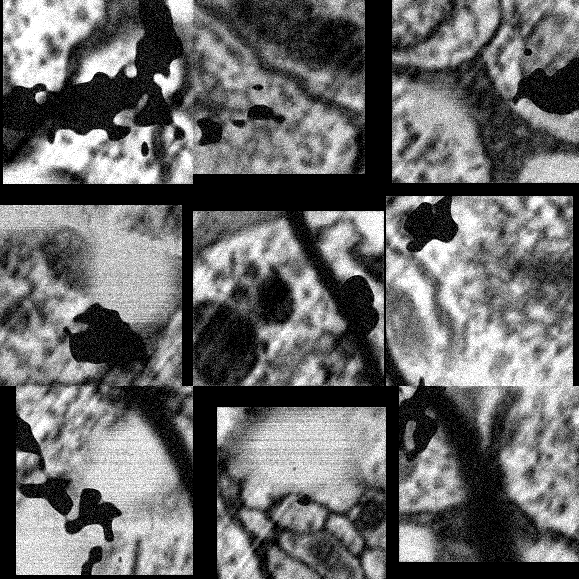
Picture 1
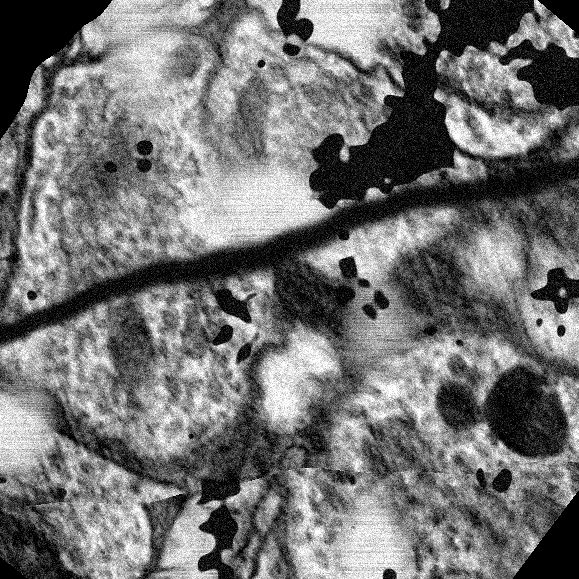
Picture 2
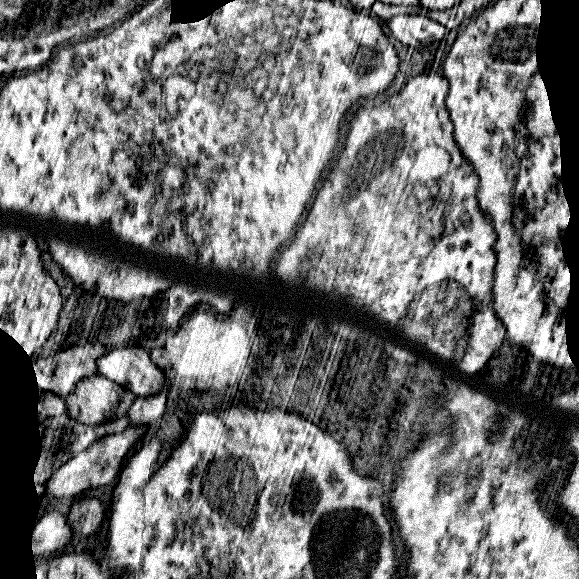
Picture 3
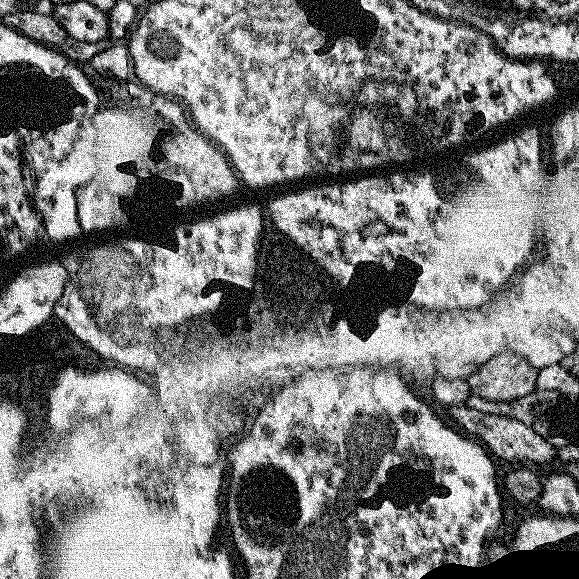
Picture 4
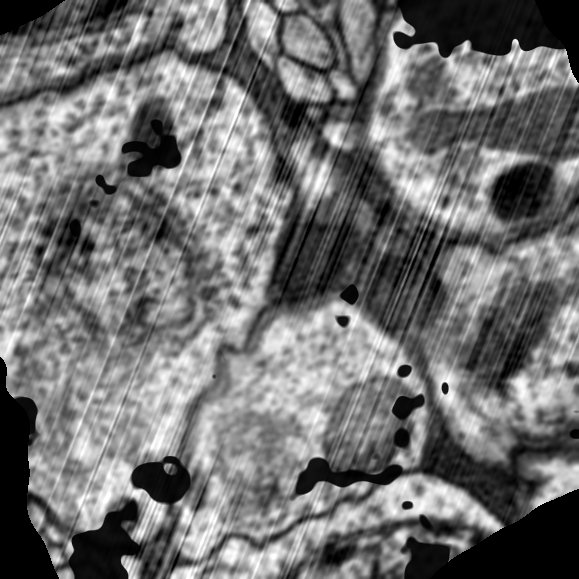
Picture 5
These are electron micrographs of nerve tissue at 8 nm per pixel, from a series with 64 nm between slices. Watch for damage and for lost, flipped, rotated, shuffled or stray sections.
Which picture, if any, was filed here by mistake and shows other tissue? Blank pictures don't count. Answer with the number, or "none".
none

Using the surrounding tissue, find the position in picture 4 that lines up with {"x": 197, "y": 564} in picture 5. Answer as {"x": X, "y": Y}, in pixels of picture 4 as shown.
{"x": 89, "y": 123}

